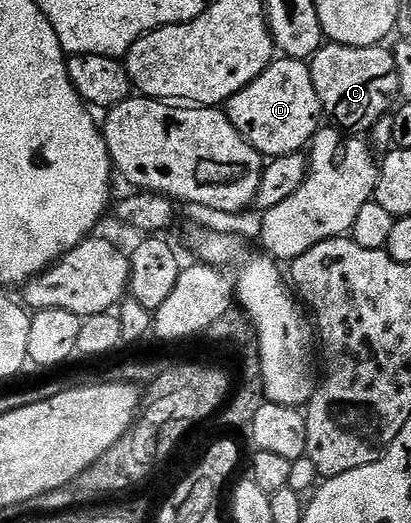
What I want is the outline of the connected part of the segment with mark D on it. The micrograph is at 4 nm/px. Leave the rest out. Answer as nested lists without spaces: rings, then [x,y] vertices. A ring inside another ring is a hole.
[[[273,58],[270,66],[246,89],[234,93],[226,104],[228,120],[244,140],[264,157],[303,152],[322,126],[318,89],[314,89],[312,68],[305,60]]]

